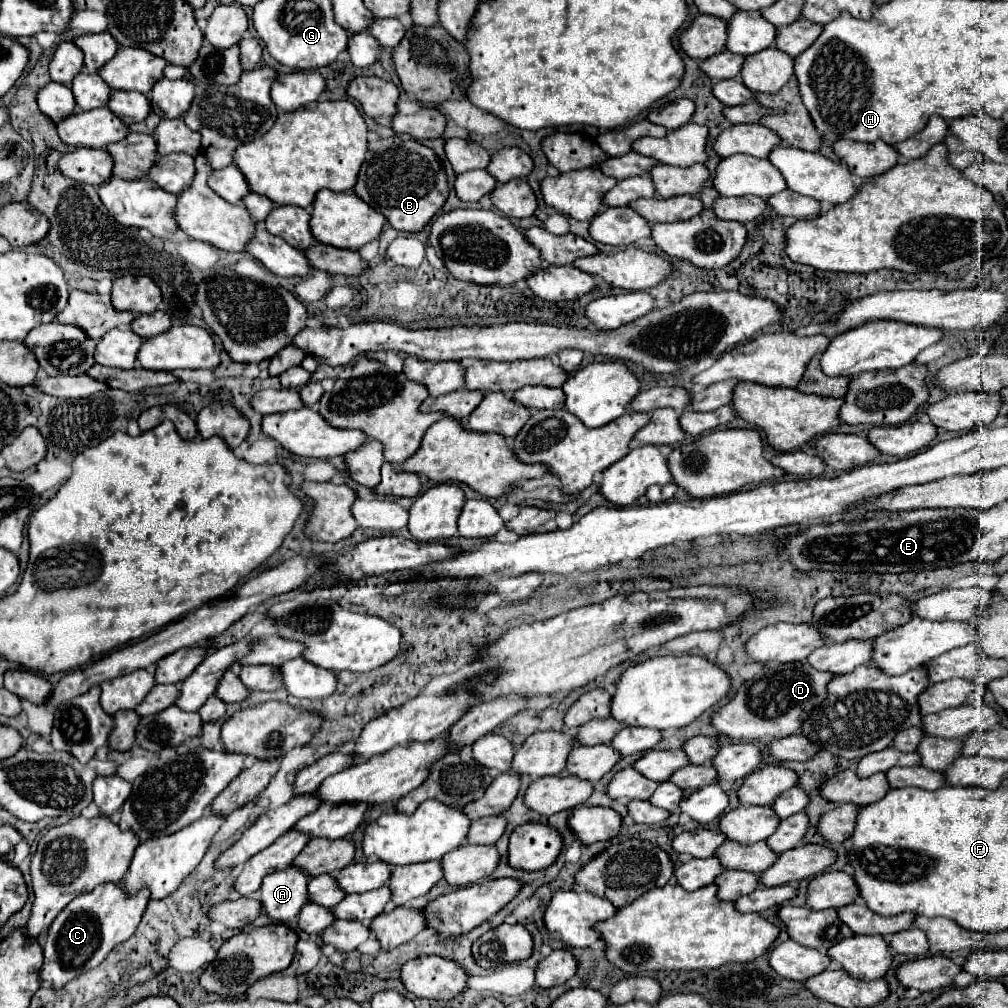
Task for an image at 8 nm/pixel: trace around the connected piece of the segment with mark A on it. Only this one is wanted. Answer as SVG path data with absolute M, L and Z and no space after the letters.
M296 865L266 875L260 887L264 913L268 913L278 923L294 919L300 913L302 905L308 903L308 881L310 875L306 875Z

